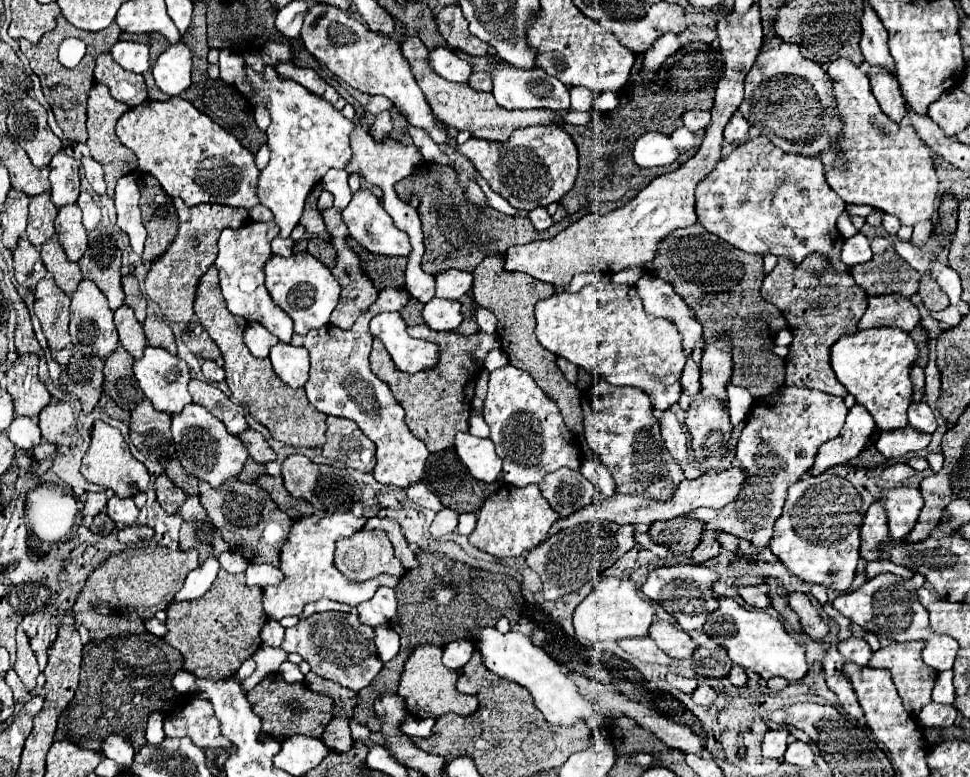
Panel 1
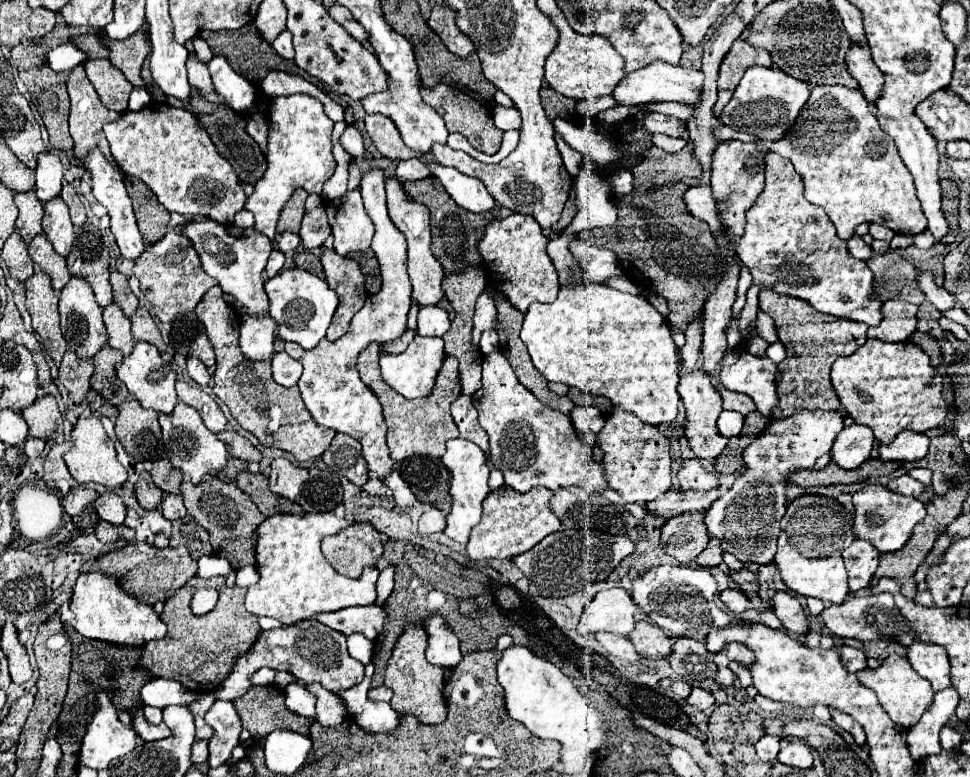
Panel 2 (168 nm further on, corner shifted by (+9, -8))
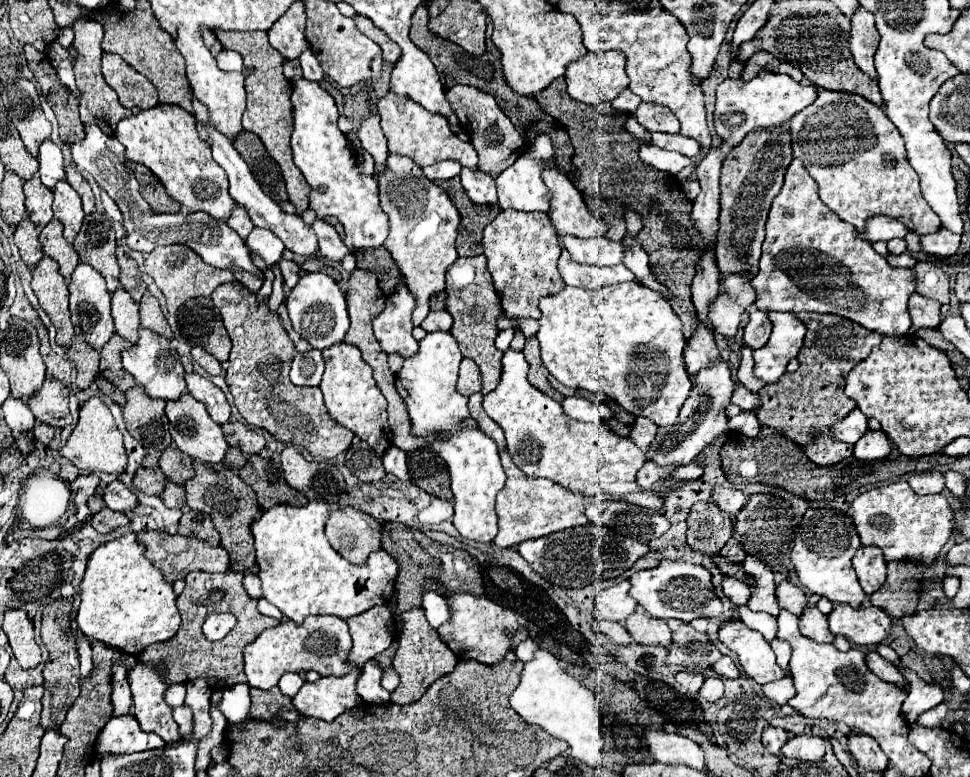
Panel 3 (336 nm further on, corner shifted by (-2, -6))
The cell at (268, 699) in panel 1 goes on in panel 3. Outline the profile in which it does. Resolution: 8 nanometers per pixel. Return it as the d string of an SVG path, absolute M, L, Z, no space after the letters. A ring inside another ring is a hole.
M279 686L271 690L251 688L251 710L249 716L255 720L273 720L277 708L291 708L291 698L281 694Z

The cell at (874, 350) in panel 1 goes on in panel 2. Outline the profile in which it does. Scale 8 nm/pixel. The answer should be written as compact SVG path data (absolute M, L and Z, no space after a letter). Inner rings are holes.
M868 338L852 356L838 358L832 364L832 386L848 416L856 424L868 426L882 444L890 444L902 430L926 432L940 426L948 408L942 398L942 376L912 342L888 344Z

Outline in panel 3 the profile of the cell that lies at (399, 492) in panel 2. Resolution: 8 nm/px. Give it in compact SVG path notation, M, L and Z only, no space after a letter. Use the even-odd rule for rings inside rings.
M391 444L391 448L387 448L387 452L383 454L383 464L385 470L395 474L399 480L407 480L407 462L405 462L405 452L401 448L397 448L395 444Z

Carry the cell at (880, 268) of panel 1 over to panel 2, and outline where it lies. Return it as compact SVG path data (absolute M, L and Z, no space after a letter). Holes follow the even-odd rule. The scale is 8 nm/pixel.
M896 252L866 260L874 274L874 298L880 302L902 300L910 304L924 302L924 294L916 286L916 268Z

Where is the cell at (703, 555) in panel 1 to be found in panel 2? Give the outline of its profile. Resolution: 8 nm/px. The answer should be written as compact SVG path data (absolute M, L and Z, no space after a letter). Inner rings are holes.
M710 538L706 550L696 558L700 566L718 566L722 562L722 550L720 550L720 540Z

